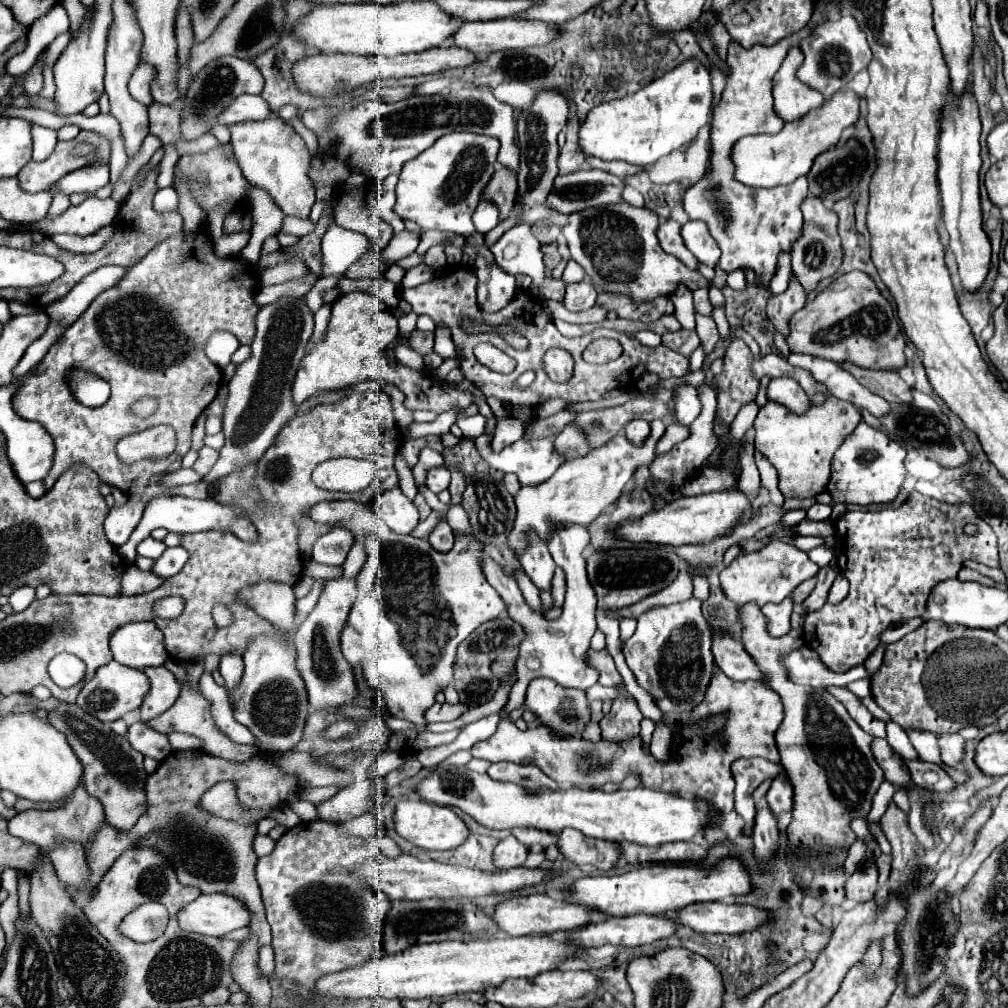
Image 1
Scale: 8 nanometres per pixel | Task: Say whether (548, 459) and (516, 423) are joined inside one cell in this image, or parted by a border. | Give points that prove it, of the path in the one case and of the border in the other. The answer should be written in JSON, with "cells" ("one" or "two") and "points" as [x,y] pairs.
{"cells":"two","points":[[492,448],[497,453],[501,452],[504,448],[511,446],[514,442],[524,437]]}

